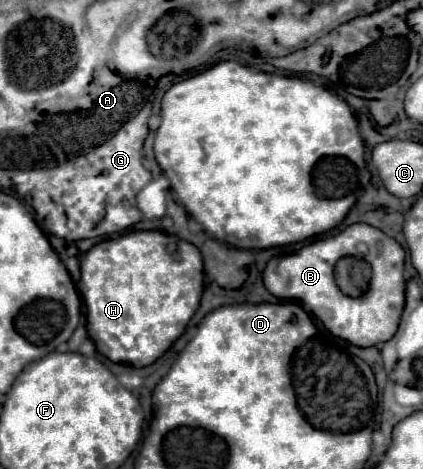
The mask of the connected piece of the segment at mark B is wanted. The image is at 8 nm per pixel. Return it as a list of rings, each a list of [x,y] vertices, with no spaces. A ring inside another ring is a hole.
[[[355,223],[337,235],[319,239],[294,253],[272,258],[263,271],[263,281],[269,293],[273,293],[277,299],[301,301],[331,335],[357,347],[373,347],[389,341],[397,331],[405,305],[403,261],[405,251],[395,239],[377,227]],[[344,256],[357,256],[371,264],[373,272],[369,289],[359,299],[343,295],[335,285],[333,269]]]

